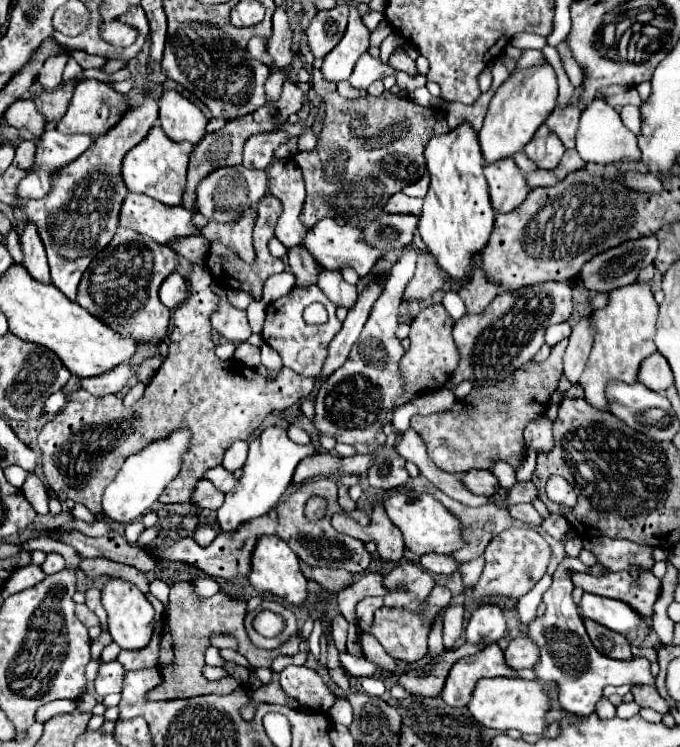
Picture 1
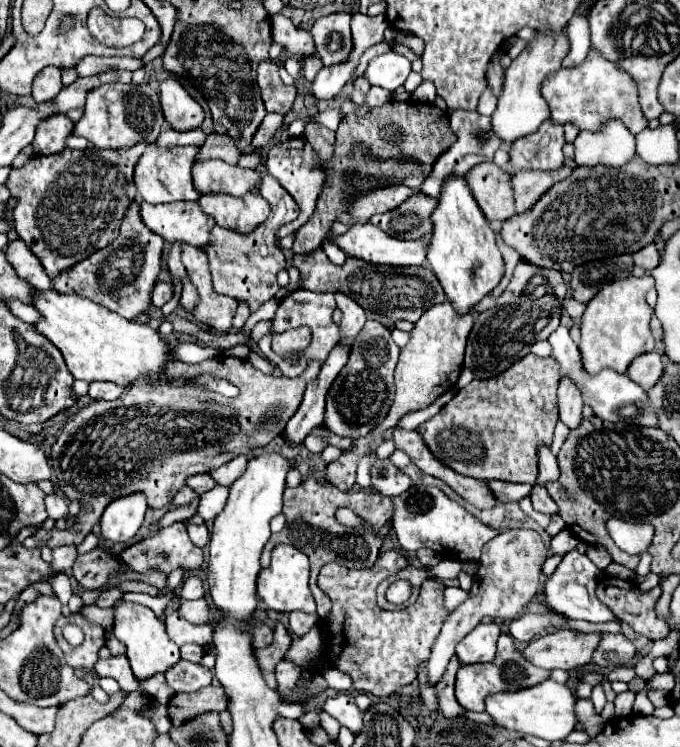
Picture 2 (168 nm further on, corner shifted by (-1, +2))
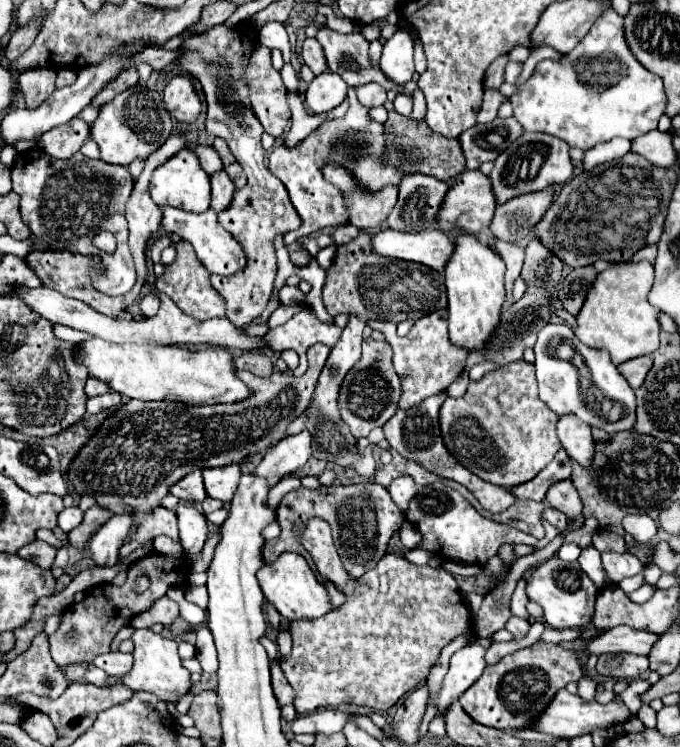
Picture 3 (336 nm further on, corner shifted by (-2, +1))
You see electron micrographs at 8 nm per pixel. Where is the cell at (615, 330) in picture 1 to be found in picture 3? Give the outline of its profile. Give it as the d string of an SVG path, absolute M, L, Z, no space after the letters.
M649 261L617 263L615 267L601 271L577 315L575 335L591 349L605 349L611 355L613 365L650 355L659 347L657 311L653 311L647 301L652 285L653 265Z

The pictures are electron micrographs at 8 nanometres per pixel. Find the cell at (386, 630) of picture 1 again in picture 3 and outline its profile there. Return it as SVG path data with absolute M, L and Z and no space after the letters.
M311 519L305 533L301 535L301 541L311 553L319 575L331 581L345 595L345 603L337 611L331 611L317 621L291 621L293 655L281 659L281 669L297 693L297 713L305 715L319 707L341 703L355 703L373 707L373 711L387 711L407 691L413 691L427 679L429 667L437 661L441 649L469 625L469 609L459 595L455 577L443 567L417 567L397 553L387 553L375 565L375 569L367 571L359 579L353 579L345 573L333 542L331 528L325 525L323 519Z

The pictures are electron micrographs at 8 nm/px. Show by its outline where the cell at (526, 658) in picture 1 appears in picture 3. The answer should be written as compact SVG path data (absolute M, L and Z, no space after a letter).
M619 625L619 627L613 627L609 631L603 631L591 639L587 639L583 653L587 657L603 655L603 653L621 653L621 651L647 655L655 641L657 641L657 635L653 635L653 633Z

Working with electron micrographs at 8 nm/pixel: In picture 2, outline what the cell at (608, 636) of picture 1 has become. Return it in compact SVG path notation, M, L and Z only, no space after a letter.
M604 634L600 648L594 652L594 664L602 670L626 666L636 656L634 644L624 634Z

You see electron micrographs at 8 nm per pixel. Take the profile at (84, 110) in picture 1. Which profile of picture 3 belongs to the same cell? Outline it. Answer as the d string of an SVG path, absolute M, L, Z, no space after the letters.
M135 85L99 109L99 117L91 125L91 139L99 145L103 161L129 165L135 157L149 157L159 149L169 139L171 129L173 121L163 105L163 97L157 91Z

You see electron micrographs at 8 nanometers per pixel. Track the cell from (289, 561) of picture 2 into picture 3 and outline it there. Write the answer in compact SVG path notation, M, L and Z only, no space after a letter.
M281 553L277 561L273 561L271 565L265 565L257 573L257 579L259 579L259 585L263 589L267 603L271 603L287 621L295 621L303 617L309 617L309 619L321 617L331 611L331 601L329 601L327 591L313 575L305 557L299 553Z

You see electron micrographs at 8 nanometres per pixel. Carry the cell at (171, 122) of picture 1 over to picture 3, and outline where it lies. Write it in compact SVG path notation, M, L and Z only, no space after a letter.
M175 75L163 91L163 101L171 117L175 117L179 123L189 125L195 123L201 113L201 101L187 77Z

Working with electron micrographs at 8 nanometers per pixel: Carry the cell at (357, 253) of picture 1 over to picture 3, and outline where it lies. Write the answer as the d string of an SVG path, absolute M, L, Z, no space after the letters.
M393 229L371 235L373 251L403 261L429 265L431 269L443 271L445 261L453 253L453 241L439 229L425 229L419 233L401 233Z

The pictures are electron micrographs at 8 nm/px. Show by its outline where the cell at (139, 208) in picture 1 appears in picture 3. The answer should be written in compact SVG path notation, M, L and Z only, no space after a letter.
M161 207L163 219L161 219L161 229L165 233L175 233L181 239L189 241L199 257L199 261L209 269L209 273L215 275L233 275L245 265L245 253L241 245L229 235L219 223L217 223L217 213L213 209L207 209L205 213L189 213L183 209L171 209L171 207Z

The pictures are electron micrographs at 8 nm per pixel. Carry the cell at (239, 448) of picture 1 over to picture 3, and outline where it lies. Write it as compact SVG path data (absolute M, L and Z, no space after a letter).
M227 465L217 469L203 469L203 481L207 495L219 501L231 501L241 477L239 465Z

